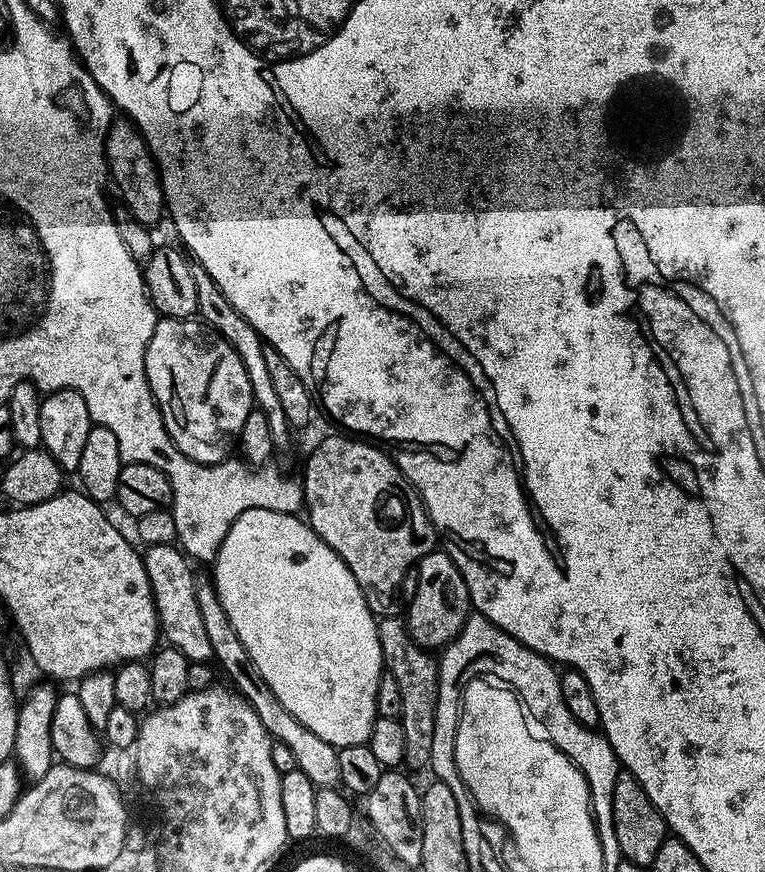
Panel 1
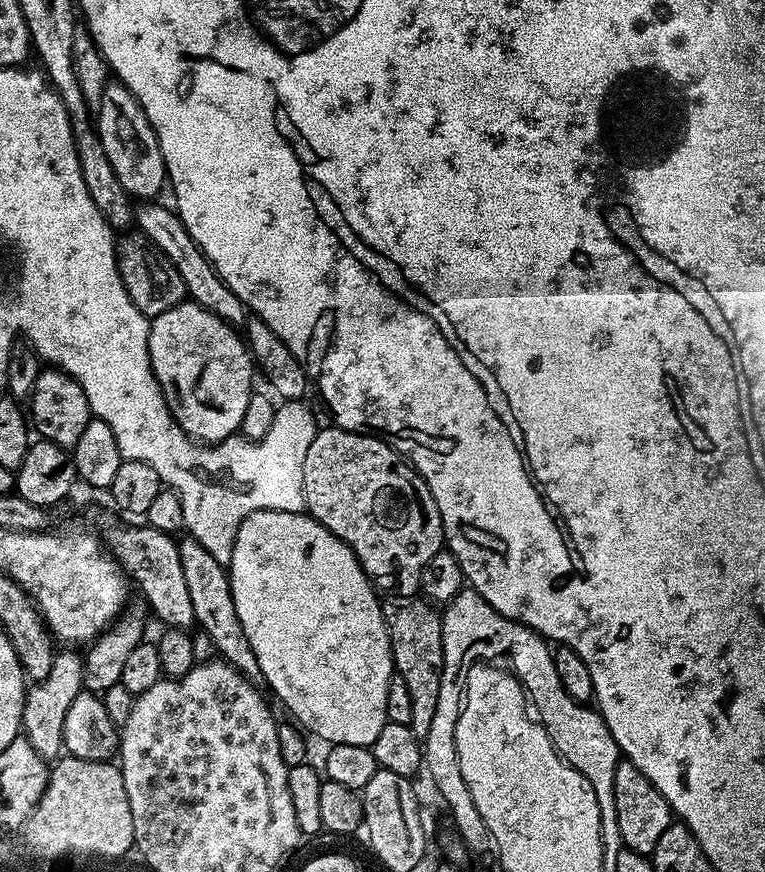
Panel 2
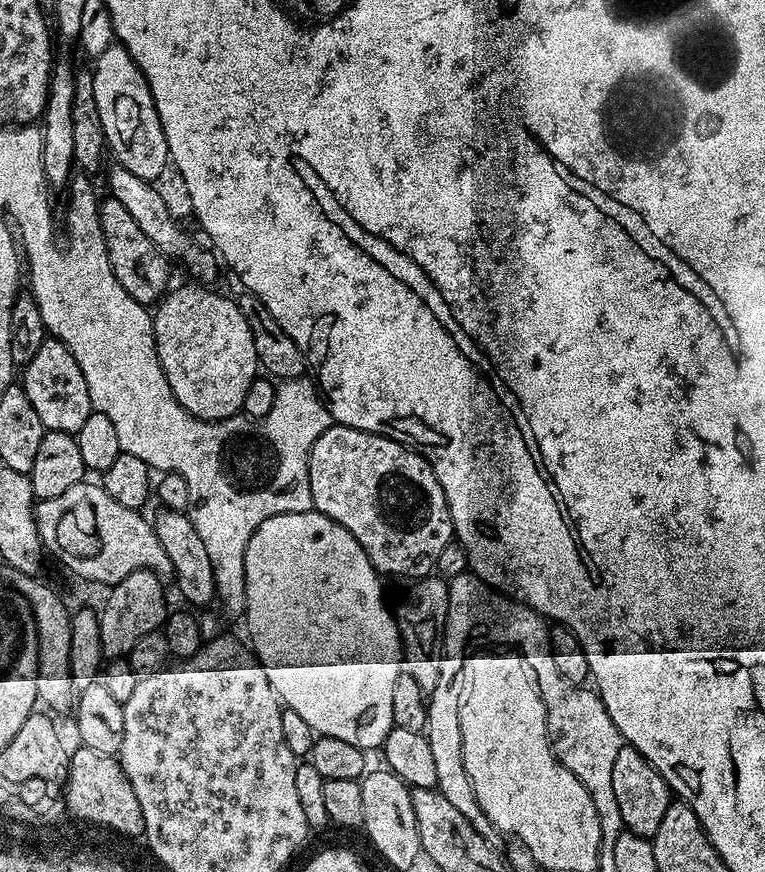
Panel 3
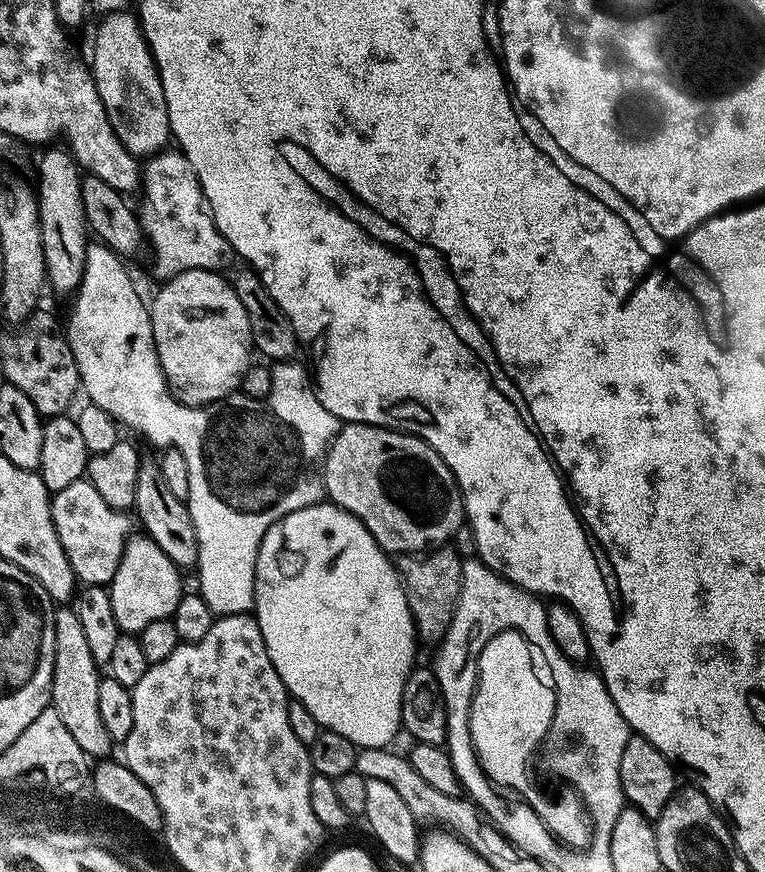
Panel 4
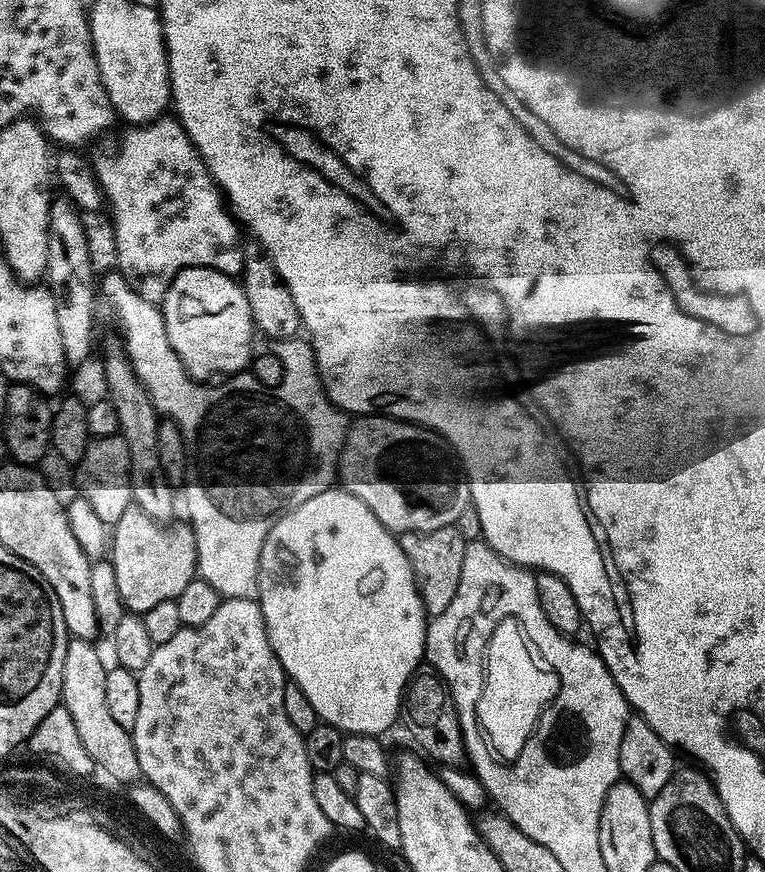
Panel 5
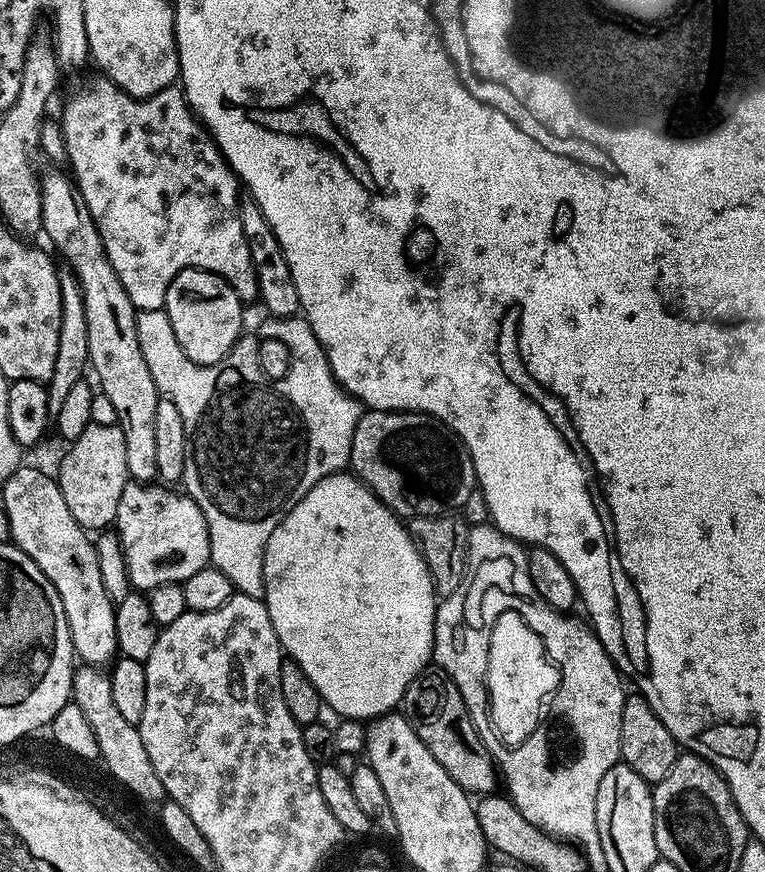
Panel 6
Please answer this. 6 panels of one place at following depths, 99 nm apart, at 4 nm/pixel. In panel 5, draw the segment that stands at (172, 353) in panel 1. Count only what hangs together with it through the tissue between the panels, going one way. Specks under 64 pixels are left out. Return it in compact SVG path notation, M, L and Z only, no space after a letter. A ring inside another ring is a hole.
M184 268L166 290L162 301L166 338L189 376L197 382L227 378L252 363L254 325L250 302L233 277L213 268Z

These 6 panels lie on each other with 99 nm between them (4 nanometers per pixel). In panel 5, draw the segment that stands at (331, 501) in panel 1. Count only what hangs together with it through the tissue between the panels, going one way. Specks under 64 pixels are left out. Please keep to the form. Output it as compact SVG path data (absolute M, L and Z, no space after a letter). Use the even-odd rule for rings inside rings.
M362 416L353 421L347 425L338 465L344 491L366 502L374 518L393 534L442 530L442 526L455 524L472 495L468 478L444 437L392 416Z

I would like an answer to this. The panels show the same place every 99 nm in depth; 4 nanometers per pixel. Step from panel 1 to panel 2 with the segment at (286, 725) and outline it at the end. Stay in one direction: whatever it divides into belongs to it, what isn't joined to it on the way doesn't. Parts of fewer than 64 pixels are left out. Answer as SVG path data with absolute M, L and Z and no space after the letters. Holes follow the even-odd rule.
M185 535L178 543L178 555L181 558L183 578L186 581L187 593L190 594L194 610L194 620L199 631L210 636L216 647L216 655L234 670L238 670L254 687L265 687L262 666L258 666L258 658L250 646L250 638L246 638L246 630L242 630L242 622L238 622L238 610L234 610L232 587L228 581L228 569L219 564L211 554L202 547L194 537Z

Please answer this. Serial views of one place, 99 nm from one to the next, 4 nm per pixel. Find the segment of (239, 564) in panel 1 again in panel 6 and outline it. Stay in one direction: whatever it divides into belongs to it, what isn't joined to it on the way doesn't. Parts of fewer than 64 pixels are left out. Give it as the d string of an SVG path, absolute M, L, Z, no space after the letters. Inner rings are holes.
M347 471L334 472L322 478L308 491L306 498L282 518L278 530L270 534L270 542L264 548L264 594L262 597L268 605L270 622L274 622L274 630L280 639L281 649L300 667L314 682L314 690L318 690L321 701L337 712L343 719L371 722L378 716L386 716L403 701L410 682L429 667L432 660L432 643L434 642L434 626L436 625L436 609L438 597L436 587L432 585L432 575L420 553L420 547L407 530L405 521L376 497L368 485L355 474Z

